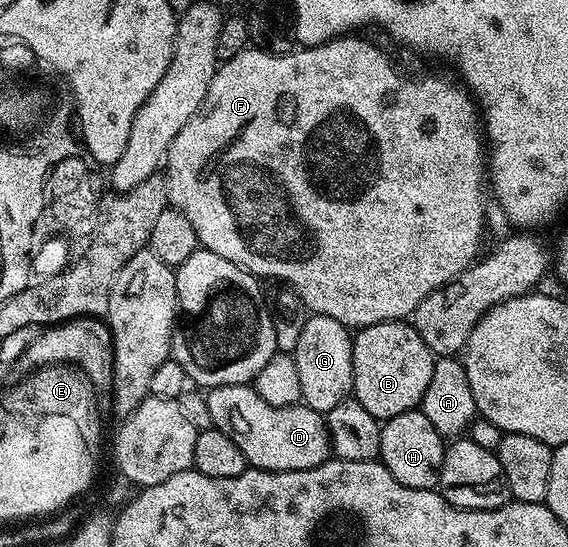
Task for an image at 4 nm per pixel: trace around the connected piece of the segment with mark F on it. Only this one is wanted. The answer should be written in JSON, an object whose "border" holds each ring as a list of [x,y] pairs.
{"border":[[[344,36],[335,38],[331,42],[326,42],[320,46],[295,48],[292,54],[270,54],[270,49],[267,48],[242,50],[240,54],[233,56],[216,69],[213,80],[209,84],[209,92],[205,92],[205,100],[201,104],[201,108],[197,108],[197,112],[188,120],[185,128],[181,128],[181,132],[177,132],[173,144],[167,149],[165,159],[168,203],[174,209],[180,210],[185,216],[185,220],[189,220],[189,224],[193,224],[193,232],[197,232],[199,245],[202,249],[217,252],[217,256],[225,256],[225,260],[237,264],[241,269],[247,270],[260,279],[280,278],[283,284],[286,284],[299,295],[299,299],[301,299],[311,314],[329,316],[348,328],[362,328],[364,326],[372,326],[378,322],[393,322],[406,319],[413,312],[413,308],[417,308],[417,304],[421,304],[421,300],[425,300],[425,296],[429,296],[429,292],[449,284],[457,275],[465,272],[473,265],[477,258],[475,252],[479,244],[479,232],[483,228],[483,206],[479,203],[479,173],[482,170],[484,173],[485,170],[485,148],[481,143],[480,129],[479,132],[477,130],[477,118],[473,110],[474,105],[469,98],[468,100],[465,98],[466,93],[464,91],[461,91],[462,93],[459,92],[451,83],[442,82],[439,78],[427,78],[424,82],[410,82],[409,79],[402,78],[391,67],[390,60],[373,43],[366,42],[363,38],[355,37],[359,36]]]}

